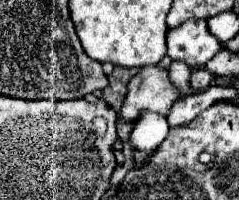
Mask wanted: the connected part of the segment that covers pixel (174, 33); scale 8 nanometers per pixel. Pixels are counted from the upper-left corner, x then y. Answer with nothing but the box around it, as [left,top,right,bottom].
[168,20,222,66]

